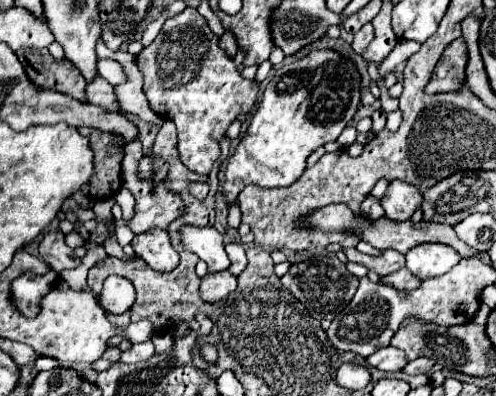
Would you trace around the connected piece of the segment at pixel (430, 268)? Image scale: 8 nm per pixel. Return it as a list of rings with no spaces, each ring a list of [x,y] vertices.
[[[420,244],[406,254],[406,268],[420,280],[442,276],[458,262],[460,254],[444,244]]]

